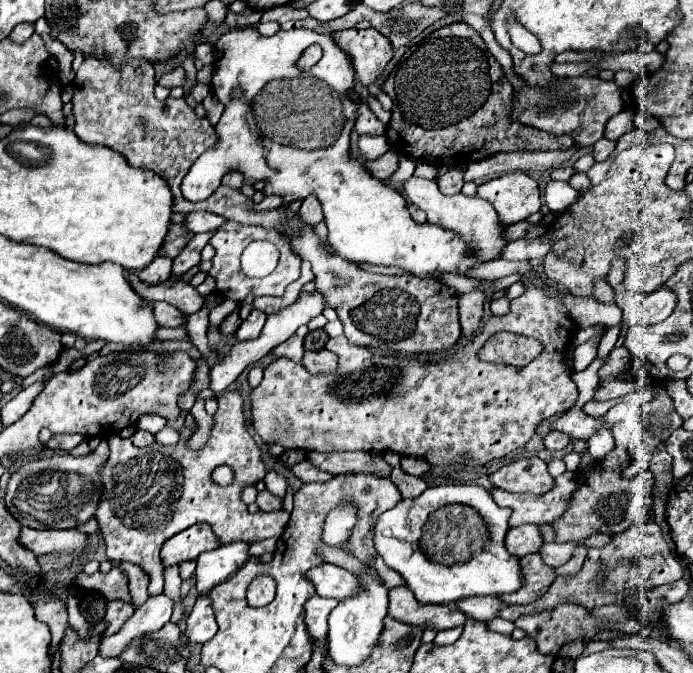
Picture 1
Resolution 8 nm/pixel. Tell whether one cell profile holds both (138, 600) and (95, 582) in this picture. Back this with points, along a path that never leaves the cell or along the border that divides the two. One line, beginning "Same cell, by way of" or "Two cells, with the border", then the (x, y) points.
Two cells, with the border (118, 565), (125, 572), (125, 575), (129, 580), (129, 591), (132, 597), (131, 603)

